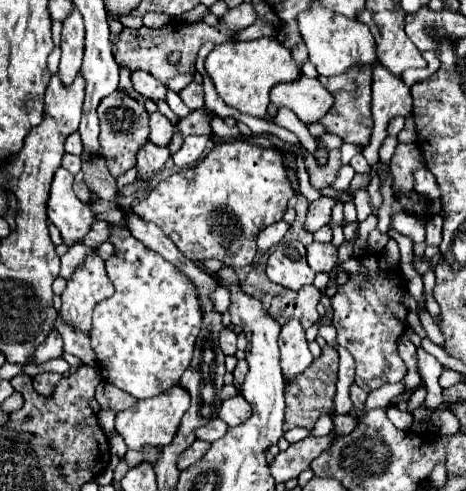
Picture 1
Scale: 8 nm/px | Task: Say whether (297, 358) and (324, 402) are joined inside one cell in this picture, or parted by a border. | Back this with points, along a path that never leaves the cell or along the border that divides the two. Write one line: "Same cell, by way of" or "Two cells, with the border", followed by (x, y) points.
Two cells, with the border (285, 381), (291, 381), (298, 377), (298, 374), (309, 369), (313, 358)

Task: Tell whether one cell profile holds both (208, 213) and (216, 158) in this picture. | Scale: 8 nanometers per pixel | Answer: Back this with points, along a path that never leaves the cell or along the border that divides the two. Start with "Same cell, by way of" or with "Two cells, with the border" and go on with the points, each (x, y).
Same cell, by way of (204, 175)

